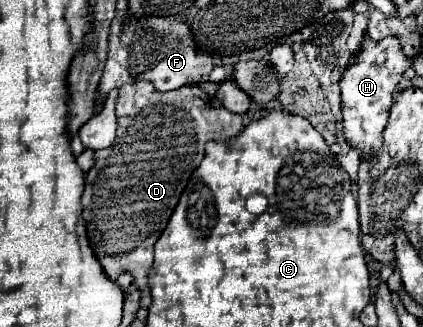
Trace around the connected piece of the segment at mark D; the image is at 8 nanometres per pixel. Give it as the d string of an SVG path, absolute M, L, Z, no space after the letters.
M136 81L134 85L122 85L116 99L116 117L118 131L116 141L108 149L94 151L94 167L86 173L84 193L82 193L82 219L86 221L90 247L102 265L104 273L116 281L122 273L132 273L136 287L142 293L142 309L150 307L150 291L148 291L148 269L152 265L152 247L160 233L164 231L182 189L186 187L192 171L200 165L204 157L204 143L210 139L230 139L232 127L228 123L236 123L240 115L228 109L214 109L208 101L206 111L206 95L200 85L184 85L174 91L156 91L148 81Z

